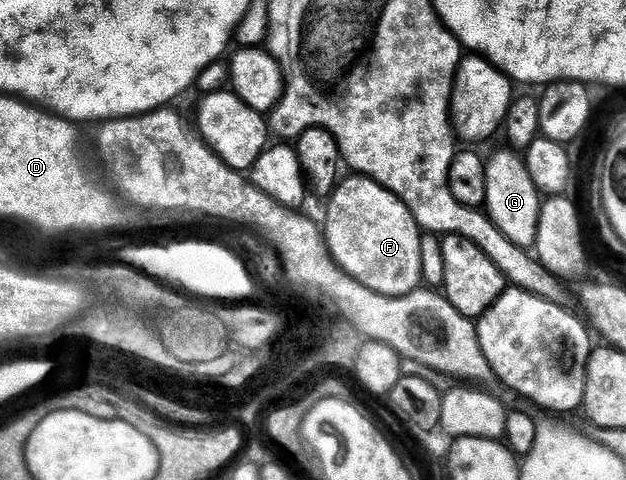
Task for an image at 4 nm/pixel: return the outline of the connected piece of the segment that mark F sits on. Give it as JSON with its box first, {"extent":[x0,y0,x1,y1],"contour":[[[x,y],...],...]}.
{"extent":[322,173,424,298],"contour":[[[353,173],[351,177],[345,177],[326,202],[328,215],[324,218],[322,238],[326,243],[326,250],[328,246],[329,252],[332,253],[331,261],[345,274],[381,296],[397,298],[421,289],[424,281],[422,276],[422,231],[420,225],[414,220],[410,208],[406,208],[406,204],[398,195],[390,192],[372,178],[366,178],[358,173]]]}

